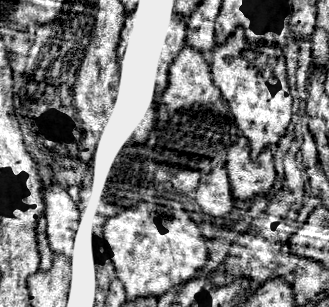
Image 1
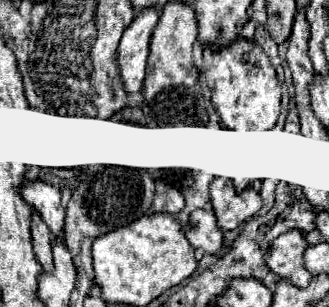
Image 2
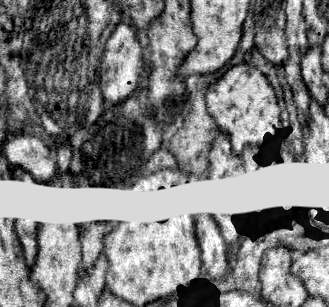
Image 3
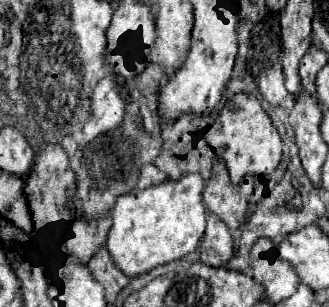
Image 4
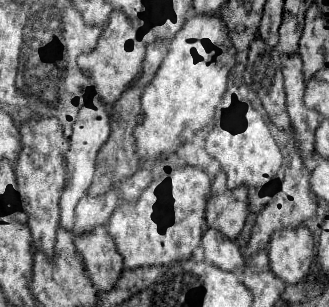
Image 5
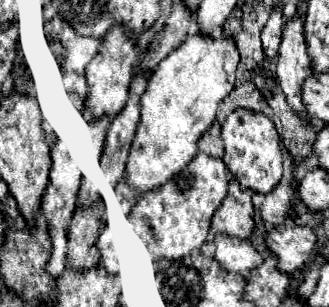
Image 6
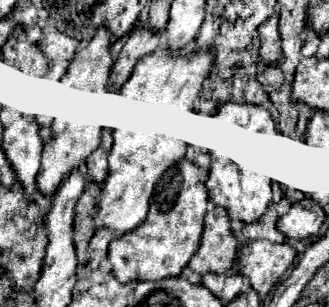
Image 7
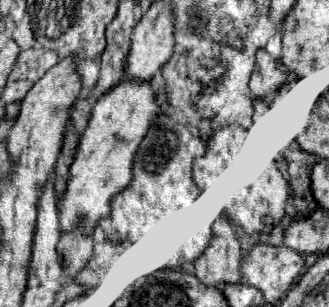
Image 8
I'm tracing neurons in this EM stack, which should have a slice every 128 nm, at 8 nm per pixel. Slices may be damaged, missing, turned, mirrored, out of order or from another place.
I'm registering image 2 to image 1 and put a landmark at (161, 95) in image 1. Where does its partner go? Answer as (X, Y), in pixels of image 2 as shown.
(145, 73)

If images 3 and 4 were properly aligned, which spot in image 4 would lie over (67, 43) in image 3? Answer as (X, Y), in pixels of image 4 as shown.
(68, 63)

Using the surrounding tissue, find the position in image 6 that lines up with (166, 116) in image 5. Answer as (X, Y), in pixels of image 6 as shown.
(181, 110)

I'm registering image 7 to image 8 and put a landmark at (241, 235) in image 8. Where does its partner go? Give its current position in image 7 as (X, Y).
(227, 237)

